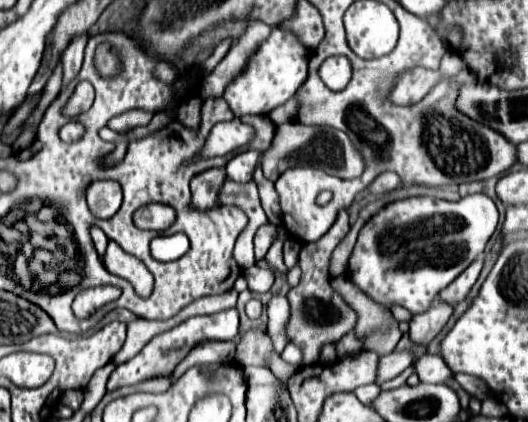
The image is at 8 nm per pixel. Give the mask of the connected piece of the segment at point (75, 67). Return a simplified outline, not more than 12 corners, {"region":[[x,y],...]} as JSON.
{"region":[[88,34],[70,40],[62,52],[64,86],[76,78],[82,66]]}

